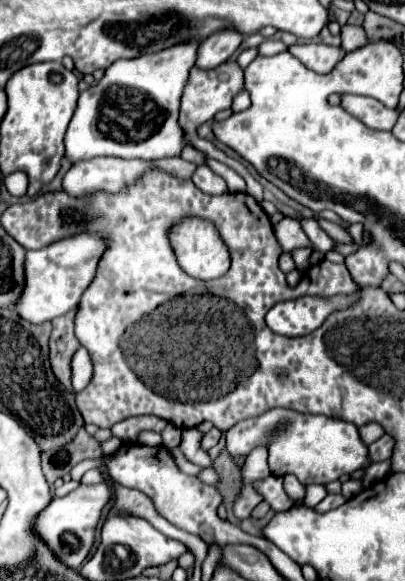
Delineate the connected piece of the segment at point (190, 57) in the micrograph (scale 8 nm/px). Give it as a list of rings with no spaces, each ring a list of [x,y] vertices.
[[[194,39],[132,61],[112,63],[96,87],[80,93],[76,113],[64,137],[66,159],[70,163],[92,157],[154,161],[180,155],[186,141],[178,125],[178,105],[188,73],[196,63],[198,47],[200,41]]]

